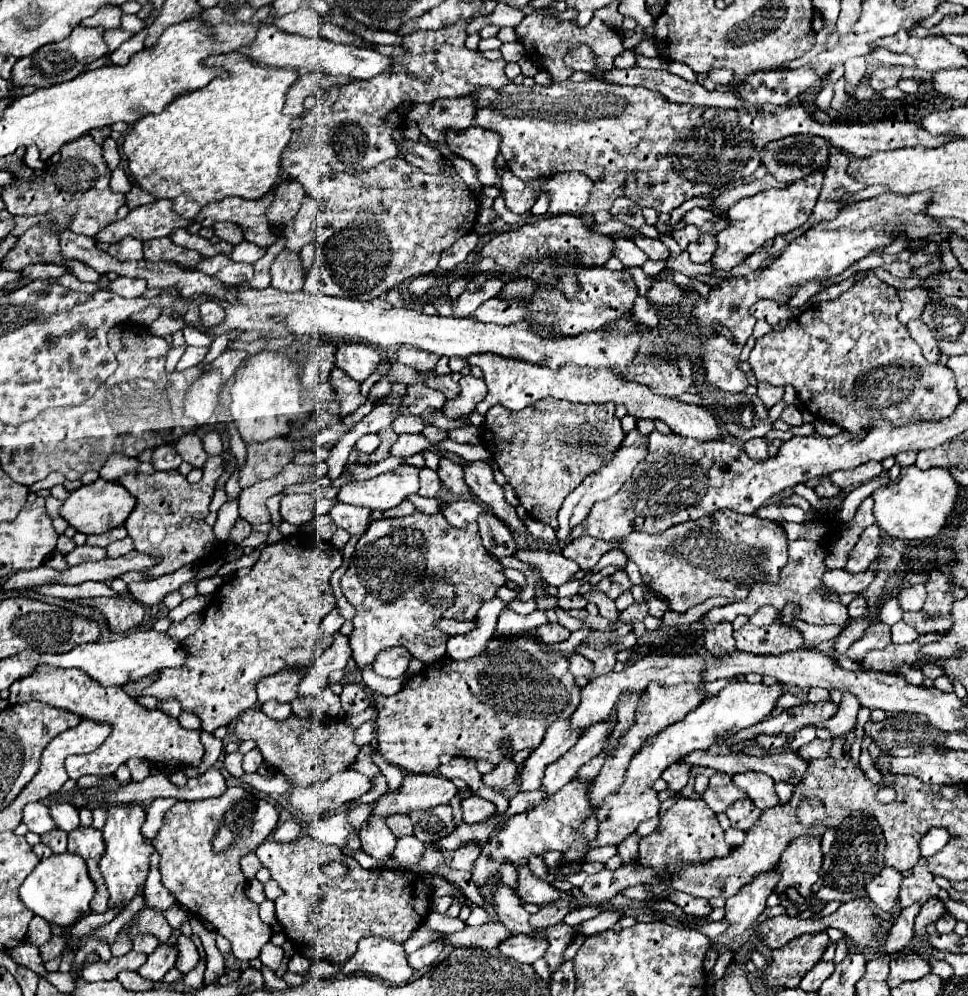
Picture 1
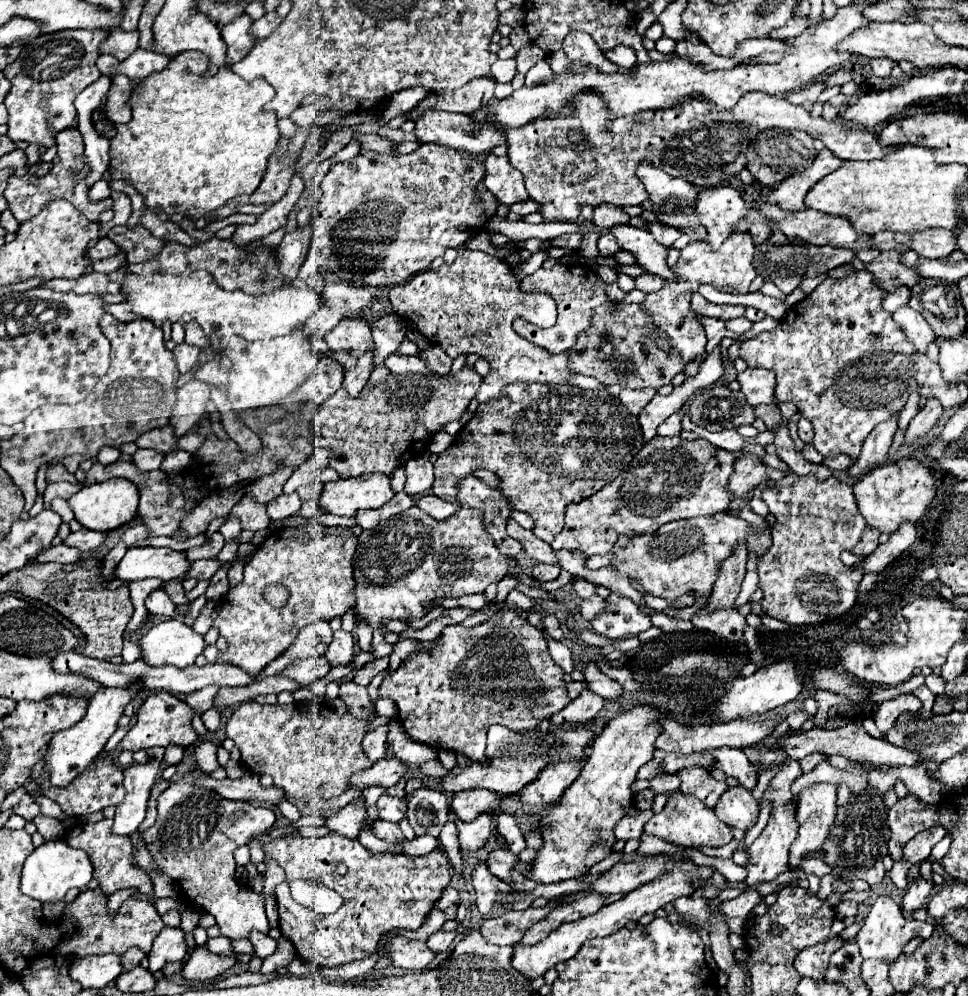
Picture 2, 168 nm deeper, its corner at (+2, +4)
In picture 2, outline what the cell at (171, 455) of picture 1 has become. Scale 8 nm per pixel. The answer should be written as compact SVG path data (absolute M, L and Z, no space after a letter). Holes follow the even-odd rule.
M138 450L134 454L134 464L140 470L158 470L164 460L164 454L158 450Z

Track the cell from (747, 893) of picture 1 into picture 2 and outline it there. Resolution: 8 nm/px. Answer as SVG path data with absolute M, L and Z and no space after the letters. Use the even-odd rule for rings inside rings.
M788 762L782 766L782 770L770 780L768 790L766 790L766 798L772 800L772 814L768 820L768 826L762 830L762 834L754 840L754 844L748 848L748 864L744 866L744 870L748 872L744 884L746 884L746 892L756 890L756 886L760 882L770 882L774 880L780 872L788 870L788 850L790 844L796 840L798 834L798 826L794 820L796 810L790 808L790 800L792 800L792 792L790 792L790 784L802 774L800 764L798 762Z

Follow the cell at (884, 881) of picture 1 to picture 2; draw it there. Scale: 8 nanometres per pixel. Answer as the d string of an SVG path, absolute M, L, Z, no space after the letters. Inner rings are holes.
M878 896L874 906L870 908L870 914L864 918L864 926L856 936L856 944L860 946L862 958L884 958L886 962L894 962L908 940L928 938L932 936L932 928L934 926L930 922L908 922L902 916L900 906L890 896Z

